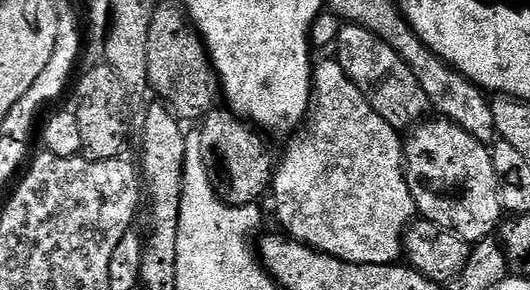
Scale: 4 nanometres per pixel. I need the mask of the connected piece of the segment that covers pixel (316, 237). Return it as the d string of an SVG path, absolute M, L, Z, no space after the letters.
M329 59L321 65L319 62L312 74L312 88L314 112L307 126L308 138L294 142L274 169L270 197L276 200L279 228L295 241L346 263L395 265L404 253L404 234L418 217L414 195L410 195L404 174L401 134L370 107L362 91L342 71L339 61Z

